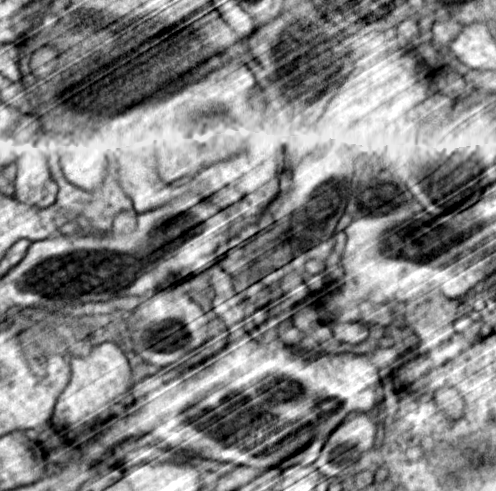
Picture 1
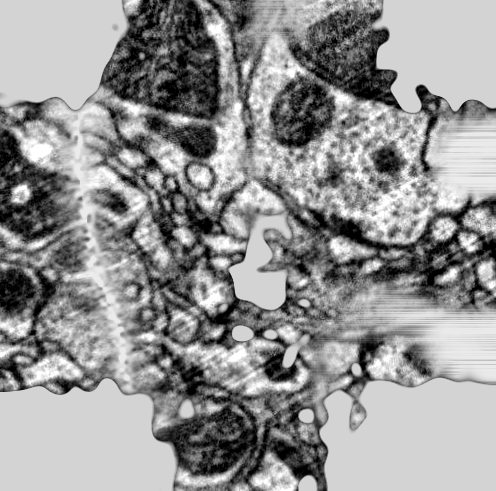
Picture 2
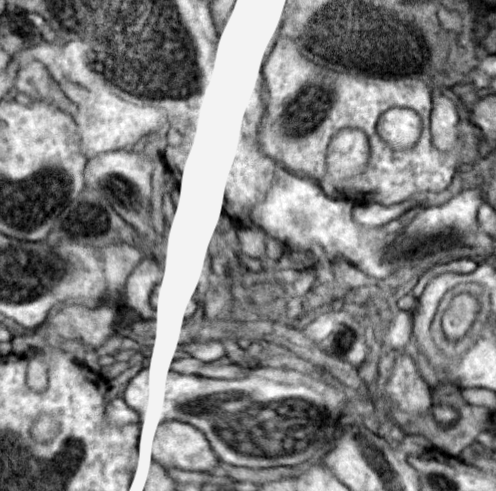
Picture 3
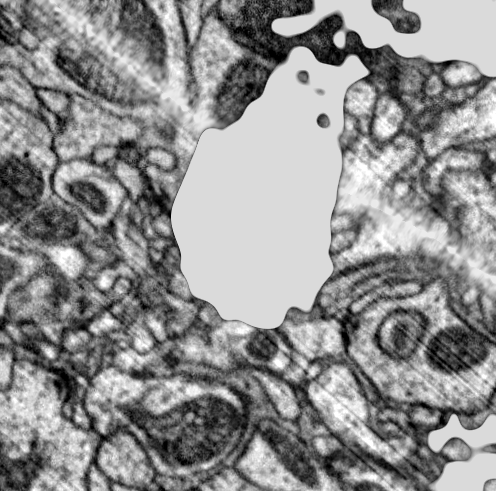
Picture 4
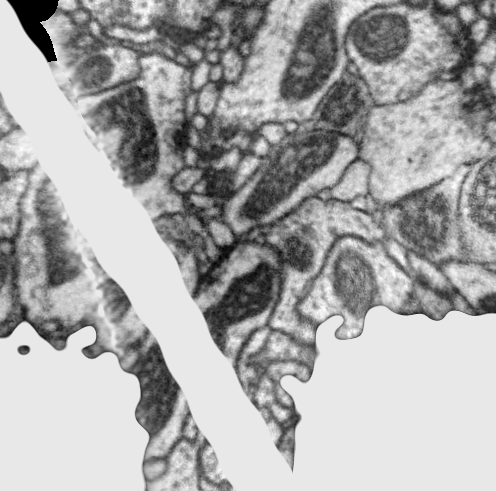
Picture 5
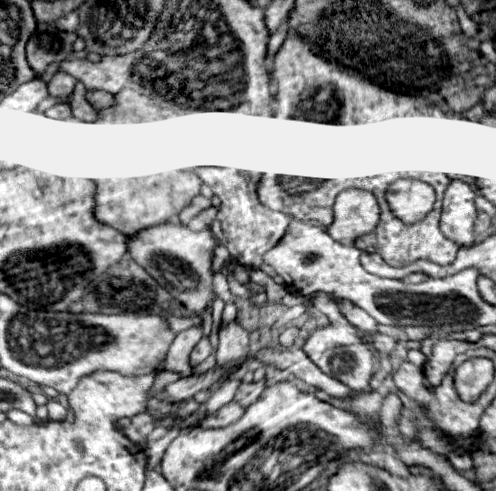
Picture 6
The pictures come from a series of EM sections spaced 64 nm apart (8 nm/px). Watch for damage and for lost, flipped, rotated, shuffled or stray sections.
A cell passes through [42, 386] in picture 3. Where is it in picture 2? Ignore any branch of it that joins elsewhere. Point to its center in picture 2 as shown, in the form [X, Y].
[54, 366]

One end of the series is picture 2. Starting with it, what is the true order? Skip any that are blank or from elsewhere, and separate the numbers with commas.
2, 4, 3, 6, 1, 5

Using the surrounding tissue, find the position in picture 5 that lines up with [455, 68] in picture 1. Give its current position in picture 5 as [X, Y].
[482, 88]

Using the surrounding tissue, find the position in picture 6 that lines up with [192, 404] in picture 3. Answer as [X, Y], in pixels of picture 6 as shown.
[208, 466]

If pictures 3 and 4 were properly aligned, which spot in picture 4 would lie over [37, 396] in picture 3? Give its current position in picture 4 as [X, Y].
[2, 394]

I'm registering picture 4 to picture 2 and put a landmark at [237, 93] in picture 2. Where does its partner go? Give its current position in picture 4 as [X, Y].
[184, 71]

